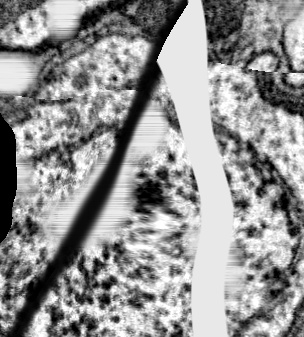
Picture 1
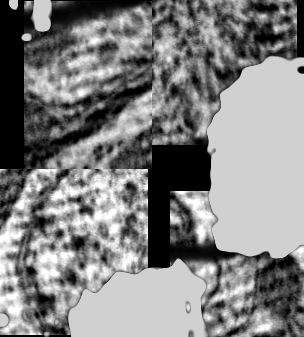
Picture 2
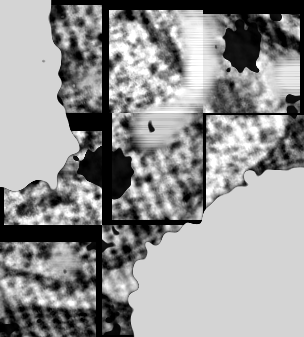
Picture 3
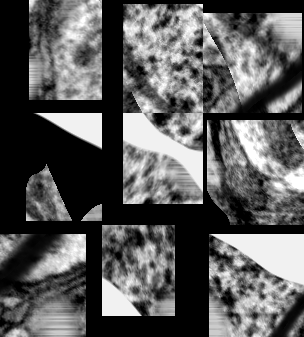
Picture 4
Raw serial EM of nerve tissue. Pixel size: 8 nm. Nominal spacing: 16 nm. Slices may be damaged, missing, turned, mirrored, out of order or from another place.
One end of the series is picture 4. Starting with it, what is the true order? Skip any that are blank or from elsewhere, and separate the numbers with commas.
4, 3, 2, 1

